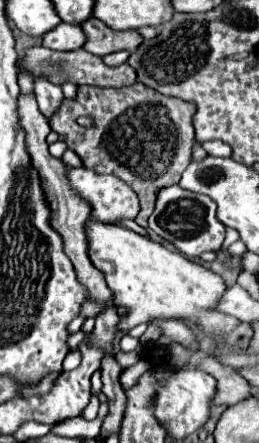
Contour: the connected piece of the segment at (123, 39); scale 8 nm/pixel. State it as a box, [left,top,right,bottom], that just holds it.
[82,18,142,56]

